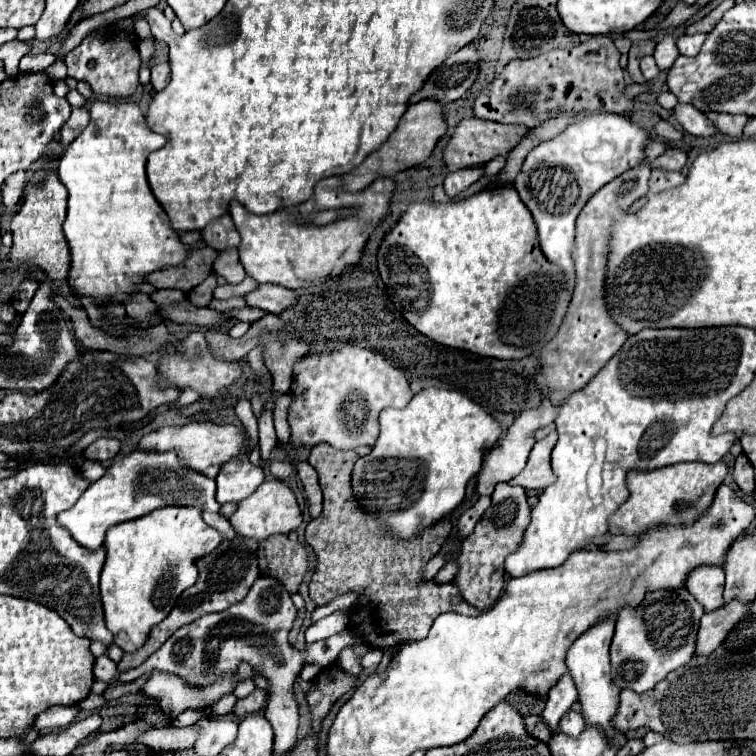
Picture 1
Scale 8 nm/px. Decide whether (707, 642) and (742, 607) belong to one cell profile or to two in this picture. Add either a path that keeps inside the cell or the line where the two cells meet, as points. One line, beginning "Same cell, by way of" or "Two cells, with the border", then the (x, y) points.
Same cell, by way of (723, 624)

